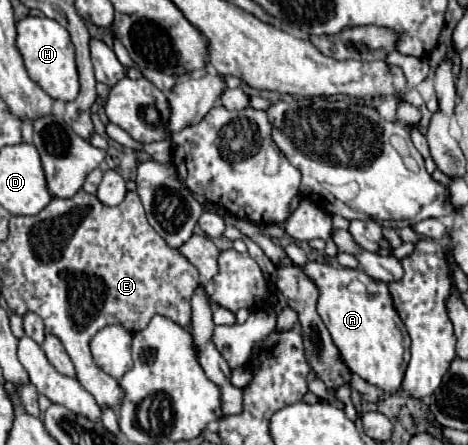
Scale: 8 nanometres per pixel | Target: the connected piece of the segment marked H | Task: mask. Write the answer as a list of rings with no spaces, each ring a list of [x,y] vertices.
[[[23,17],[17,23],[17,49],[25,61],[25,69],[29,77],[39,83],[53,99],[57,101],[73,101],[79,93],[79,77],[75,67],[75,49],[71,45],[69,33],[63,25],[49,17]]]

